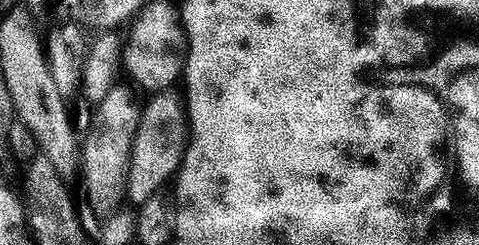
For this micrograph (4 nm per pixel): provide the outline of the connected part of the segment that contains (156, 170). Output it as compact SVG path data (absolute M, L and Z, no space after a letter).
M171 89L153 93L149 102L143 103L138 132L134 136L134 148L130 156L127 201L133 204L157 197L166 182L171 183L184 158L184 147L188 145L188 116L185 103L179 93Z

